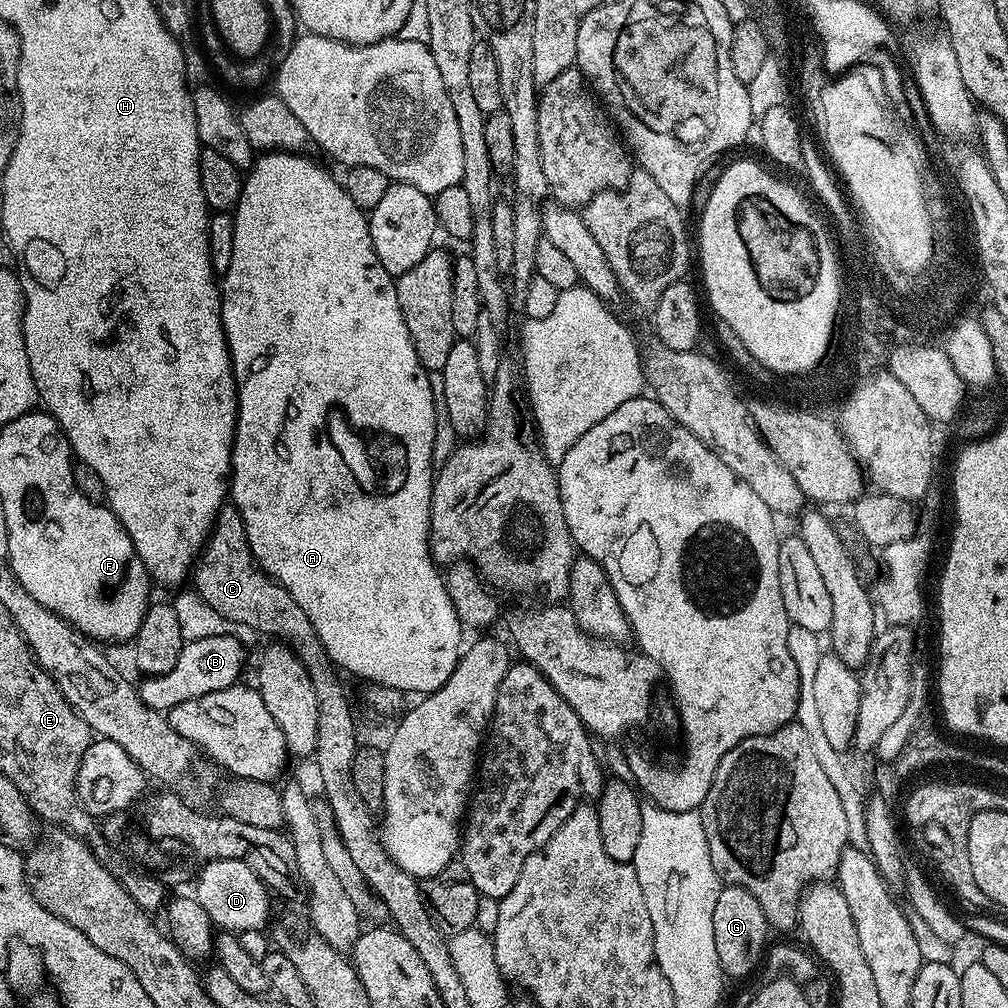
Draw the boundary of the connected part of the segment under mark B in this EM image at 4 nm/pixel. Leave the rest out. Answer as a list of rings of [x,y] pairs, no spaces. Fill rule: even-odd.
[[[229,634],[187,641],[178,654],[178,662],[169,673],[149,676],[139,681],[138,691],[142,702],[155,712],[167,714],[178,702],[190,702],[194,698],[226,690],[237,683],[244,672],[244,644],[238,637],[239,635]]]

